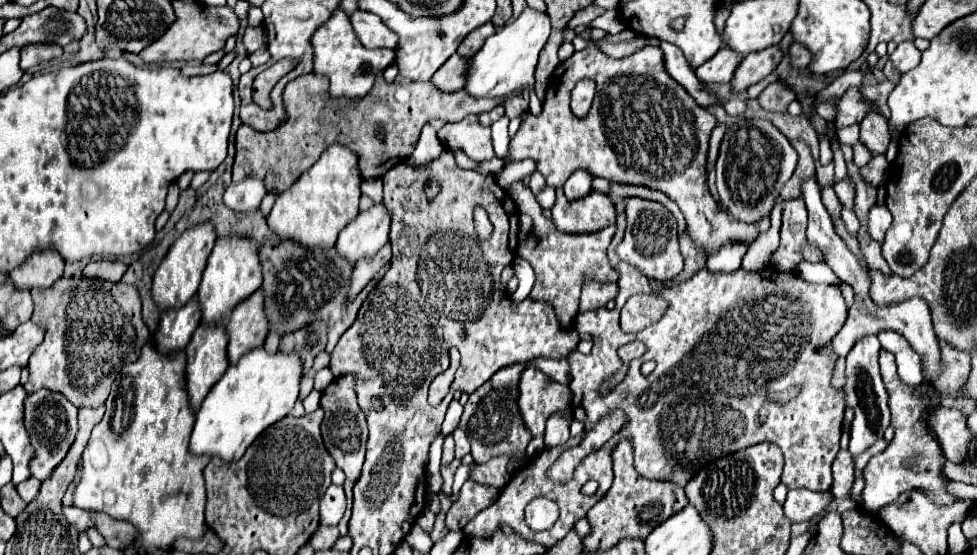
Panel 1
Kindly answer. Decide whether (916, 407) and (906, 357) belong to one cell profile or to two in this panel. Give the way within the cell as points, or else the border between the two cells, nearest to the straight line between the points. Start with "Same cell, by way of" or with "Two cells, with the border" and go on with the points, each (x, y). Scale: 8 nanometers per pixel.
Two cells, with the border (882, 348), (887, 349), (887, 351), (891, 351), (891, 353), (893, 353), (893, 355), (895, 356), (896, 366), (901, 381), (908, 386), (918, 386)

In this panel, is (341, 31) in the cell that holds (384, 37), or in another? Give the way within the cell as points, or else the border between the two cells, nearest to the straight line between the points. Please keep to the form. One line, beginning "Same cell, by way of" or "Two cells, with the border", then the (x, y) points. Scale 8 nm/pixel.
Two cells, with the border (349, 15), (349, 19), (353, 31), (355, 32), (355, 35), (359, 38), (359, 41), (361, 41), (361, 43), (367, 49), (389, 48), (395, 50)

